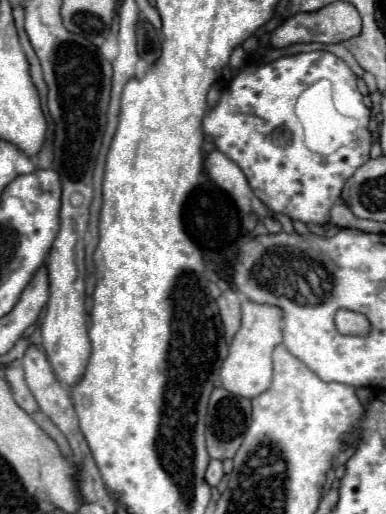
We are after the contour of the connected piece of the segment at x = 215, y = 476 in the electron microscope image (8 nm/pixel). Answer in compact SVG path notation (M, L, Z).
M212 460L212 462L208 464L208 470L206 470L206 482L208 482L210 486L218 486L218 482L222 480L222 476L224 476L224 472L222 472L222 462L220 462L220 460Z

